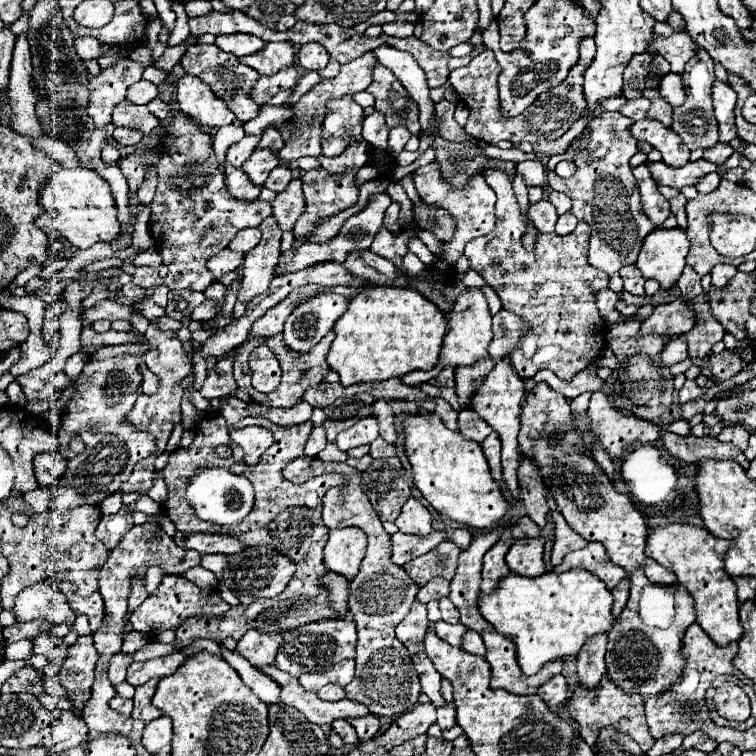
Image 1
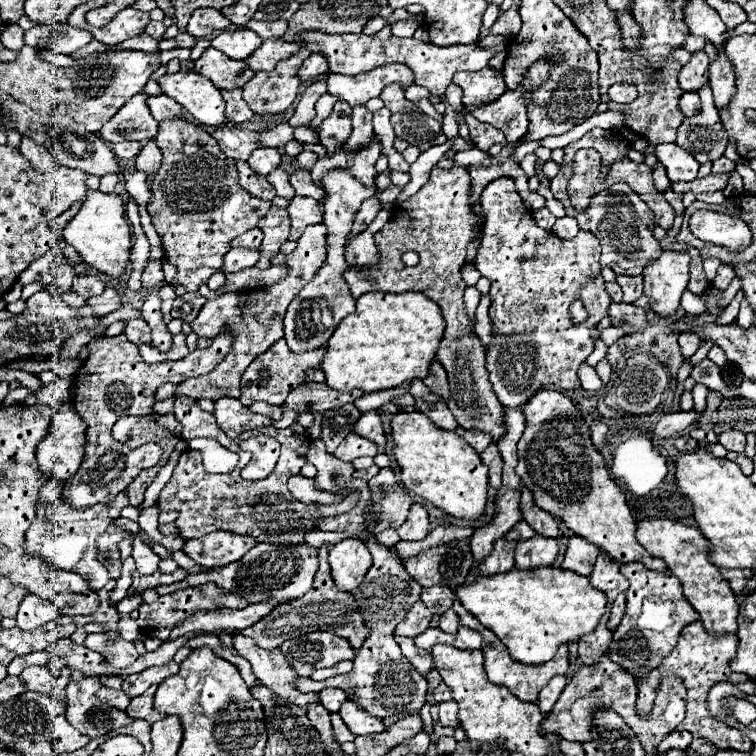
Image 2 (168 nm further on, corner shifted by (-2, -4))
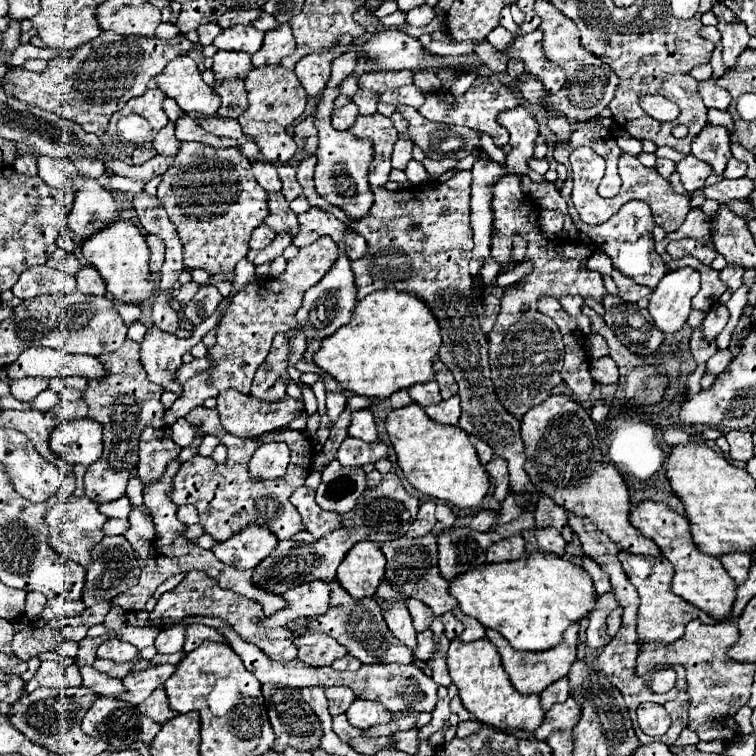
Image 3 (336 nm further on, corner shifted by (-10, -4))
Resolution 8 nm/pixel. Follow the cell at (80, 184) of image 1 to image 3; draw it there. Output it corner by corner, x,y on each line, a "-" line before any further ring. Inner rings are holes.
117,218
111,224
107,224
107,228
101,228
95,236
89,236
81,244
81,254
91,266
99,270
109,294
115,300
139,304
151,296
153,278
149,272
149,248
145,244
145,236
131,220

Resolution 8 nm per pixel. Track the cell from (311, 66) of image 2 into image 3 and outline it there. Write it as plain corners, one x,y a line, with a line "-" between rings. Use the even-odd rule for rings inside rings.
313,52
297,62
295,74
309,96
317,96
325,88
331,74
333,58
333,52

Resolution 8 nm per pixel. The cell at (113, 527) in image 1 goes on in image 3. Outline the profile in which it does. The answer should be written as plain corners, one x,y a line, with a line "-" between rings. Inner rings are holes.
105,536
93,550
91,550
93,564
87,568
87,582
83,590
83,602
85,606
93,606
97,602
111,602
115,596
125,592
127,588
135,586
139,580
139,560
135,558
135,552
131,544
125,540
125,536

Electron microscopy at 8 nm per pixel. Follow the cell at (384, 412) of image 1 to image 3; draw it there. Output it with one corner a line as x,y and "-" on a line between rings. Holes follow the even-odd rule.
359,410
353,412
351,416
351,426
349,426
349,436
367,440
367,442
377,442
379,434
375,428
375,418
371,410

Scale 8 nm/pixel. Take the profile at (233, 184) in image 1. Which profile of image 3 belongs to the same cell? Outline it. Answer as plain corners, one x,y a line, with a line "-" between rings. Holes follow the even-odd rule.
253,162
251,164
251,170
253,170
253,176
261,184
263,190
267,190
267,192
279,192
281,190
281,180
277,176
275,164
269,164
269,162

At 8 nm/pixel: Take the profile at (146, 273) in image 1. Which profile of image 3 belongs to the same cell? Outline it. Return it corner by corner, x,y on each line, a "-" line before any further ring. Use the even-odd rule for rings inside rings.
147,234
147,236
145,236
145,240
147,240
147,246
149,246
149,250
151,250
149,268
151,268
151,272
157,276
157,274
159,274
159,270
161,270
161,266
163,266
165,244
163,244
163,240
159,240
159,238
157,238
157,236
153,236
153,234

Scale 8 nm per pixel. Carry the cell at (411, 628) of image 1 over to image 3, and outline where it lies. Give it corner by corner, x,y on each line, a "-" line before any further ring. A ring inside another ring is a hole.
409,598
409,600
407,600
407,608
409,608
409,612
411,612
413,626
415,626
417,632
427,630
427,628
431,626
431,622
435,620
435,614
433,614
423,602
419,602
419,600
415,600
415,598

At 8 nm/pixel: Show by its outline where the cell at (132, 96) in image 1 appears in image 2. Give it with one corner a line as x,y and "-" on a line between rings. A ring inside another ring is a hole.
161,94
161,96
149,96
147,104
149,104
151,114
153,114
153,118
157,122
173,120
173,118
183,118
185,120
183,108
175,100
171,100
169,96
165,96
165,94

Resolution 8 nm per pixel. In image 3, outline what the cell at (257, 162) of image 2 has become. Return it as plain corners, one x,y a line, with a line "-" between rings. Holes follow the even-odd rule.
281,64
261,66
247,76
245,88
249,94
249,108
239,116
239,124
243,126
243,132
255,138
255,142
261,148
263,160
271,164
289,162
297,150
297,144
291,136
287,136
287,126
303,114
307,104
307,94
299,84
295,72
283,68

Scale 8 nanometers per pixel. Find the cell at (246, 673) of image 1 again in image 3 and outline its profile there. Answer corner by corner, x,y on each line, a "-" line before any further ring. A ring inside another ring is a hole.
191,624
191,628
187,628
187,638
185,638
183,650
185,652
195,650
197,646
201,646
201,642
205,642
205,638
213,640
213,642
227,644
227,638
221,636
215,628
209,628
209,626
203,626
203,624

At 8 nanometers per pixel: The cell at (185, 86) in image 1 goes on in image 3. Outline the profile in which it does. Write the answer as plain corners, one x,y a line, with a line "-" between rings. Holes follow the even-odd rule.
189,56
171,60
155,80
159,90
175,98
179,108
187,114
203,114
205,118
211,118
221,106
221,96
215,88
203,82
197,64

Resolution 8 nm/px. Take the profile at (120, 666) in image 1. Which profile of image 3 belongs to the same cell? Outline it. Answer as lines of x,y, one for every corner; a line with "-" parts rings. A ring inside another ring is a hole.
109,638
97,648
97,654
99,654
99,658
109,658
109,660
115,660
115,662
129,662
129,660
137,658
139,650
129,642

